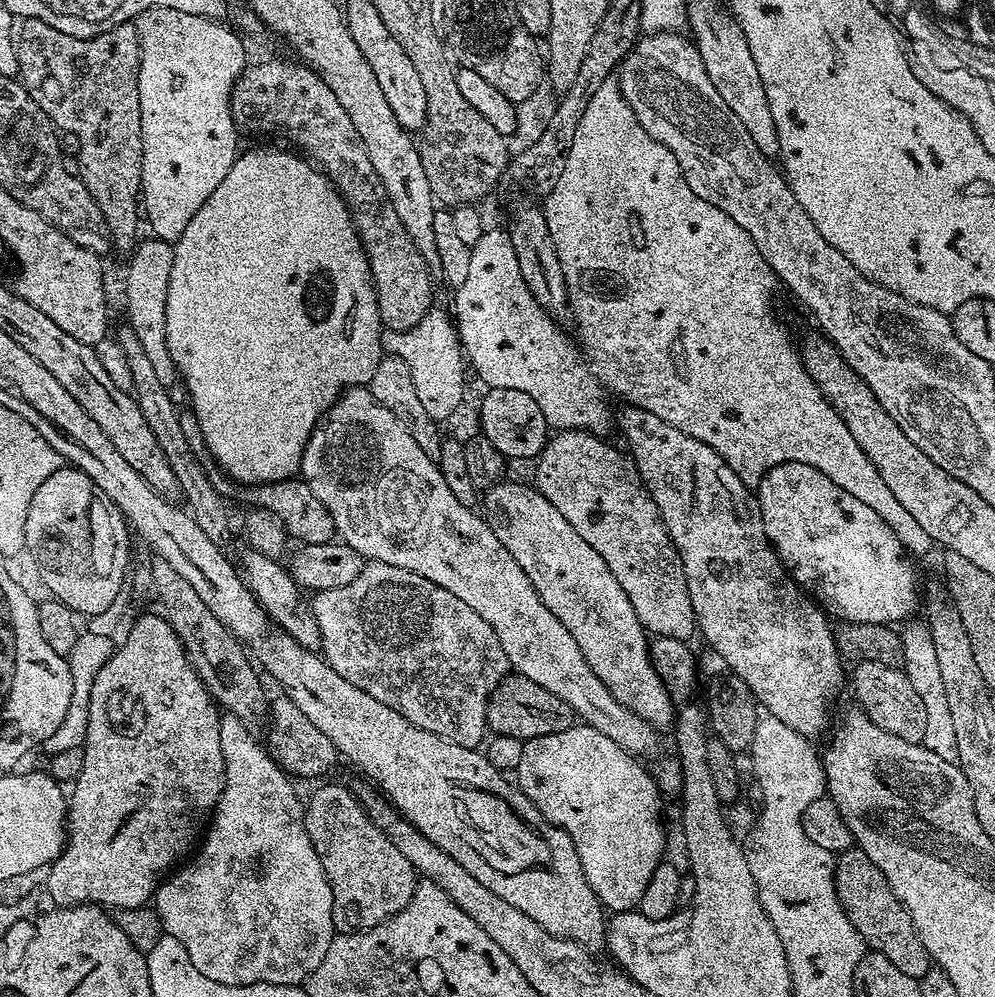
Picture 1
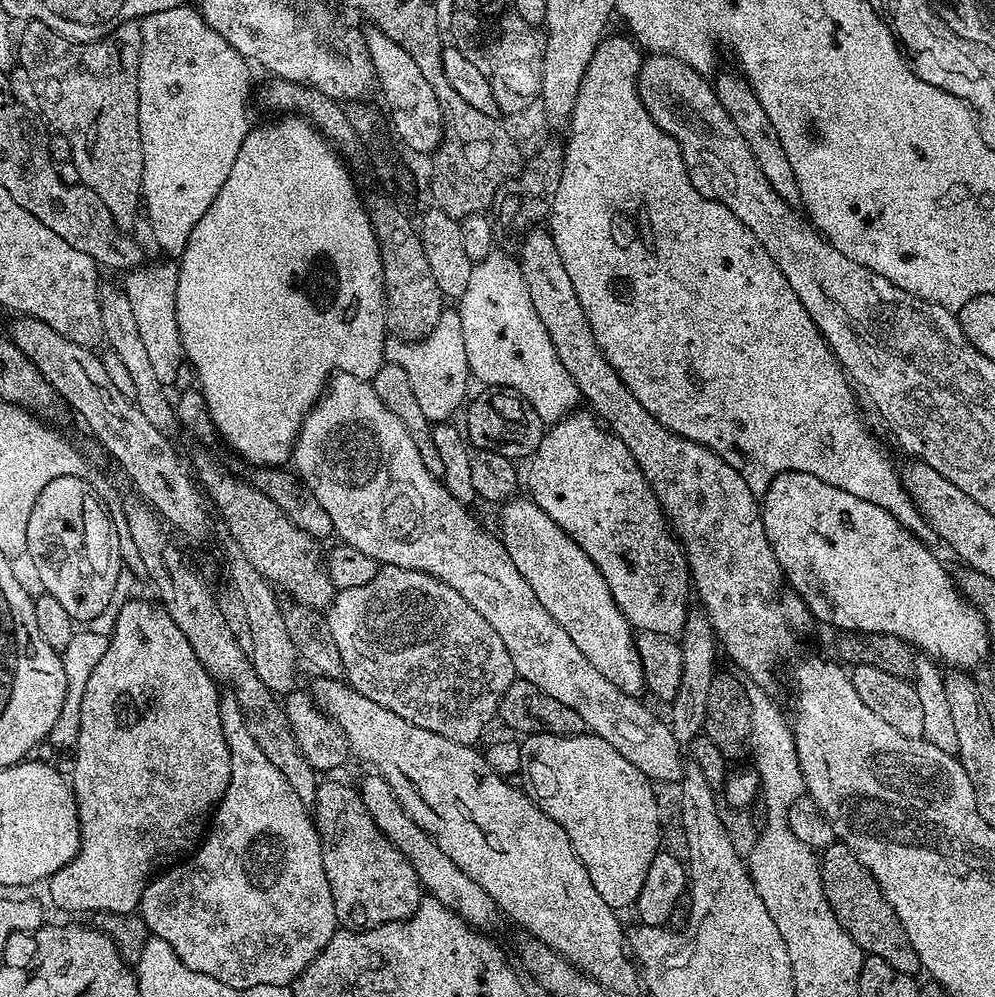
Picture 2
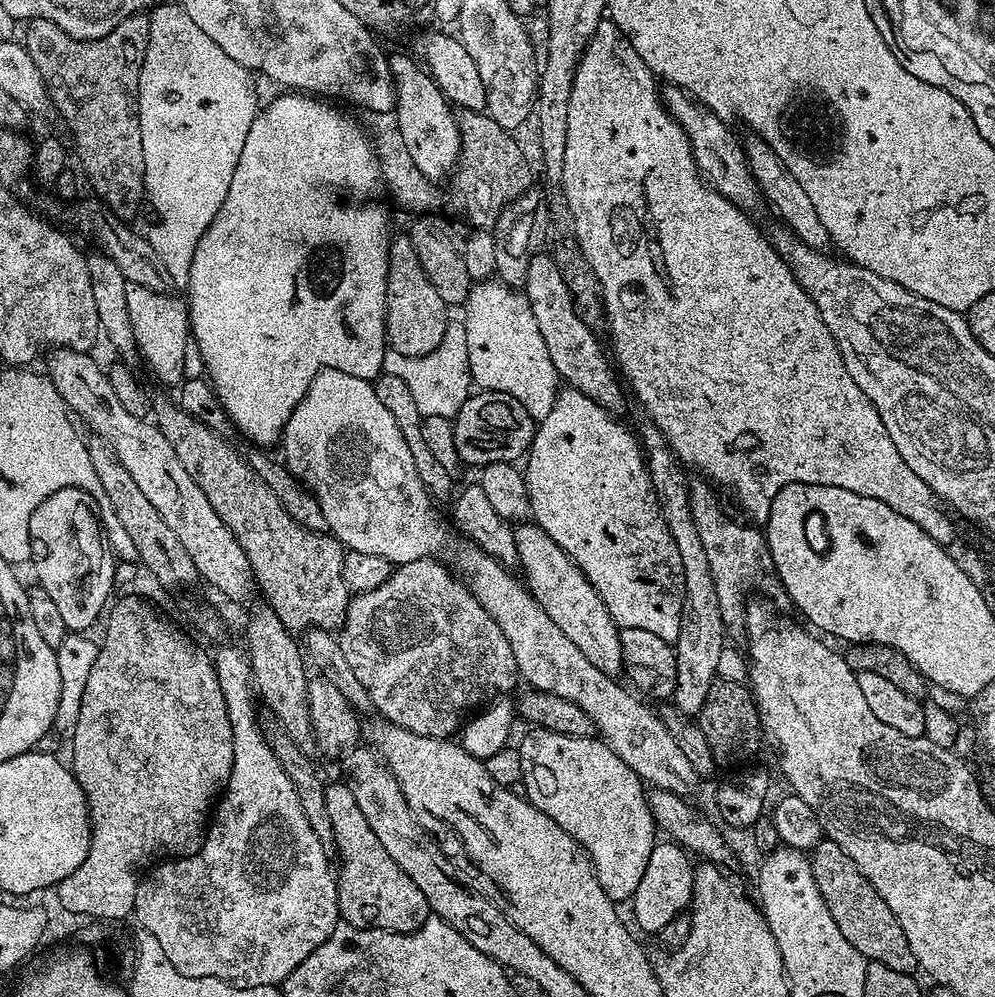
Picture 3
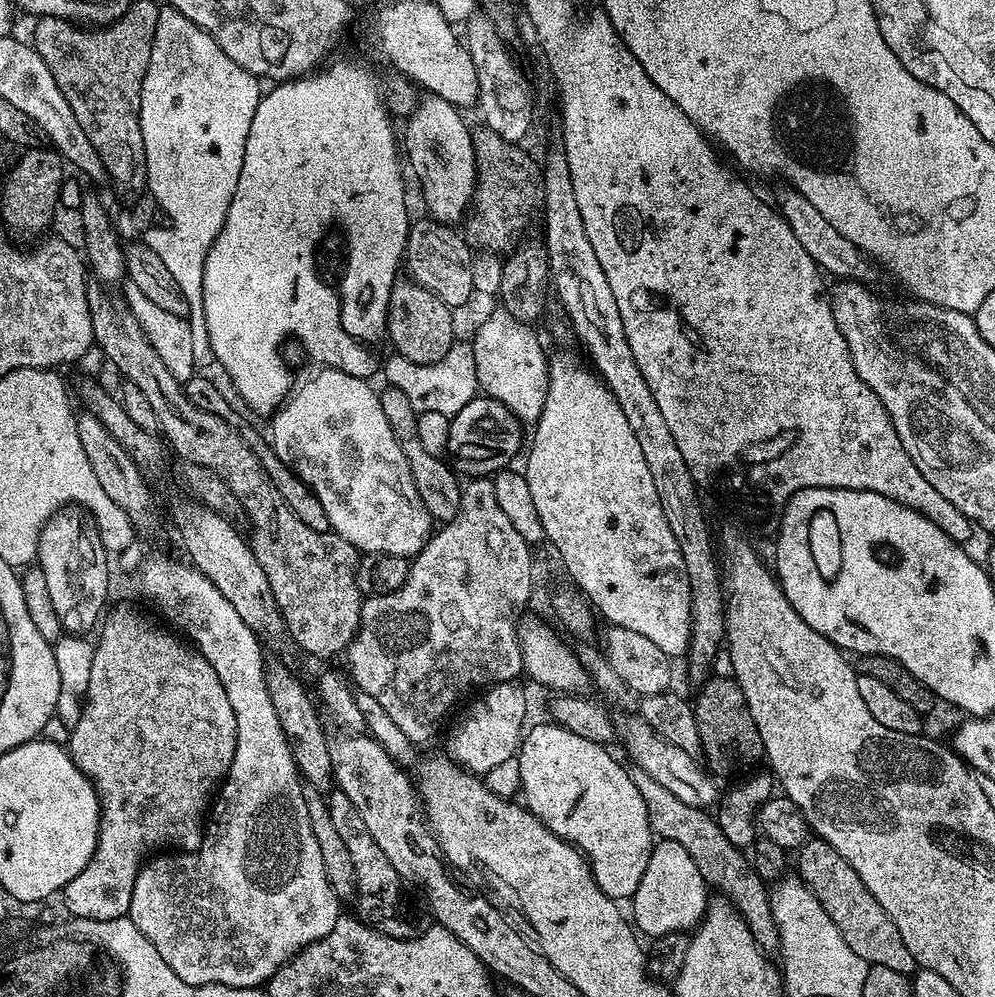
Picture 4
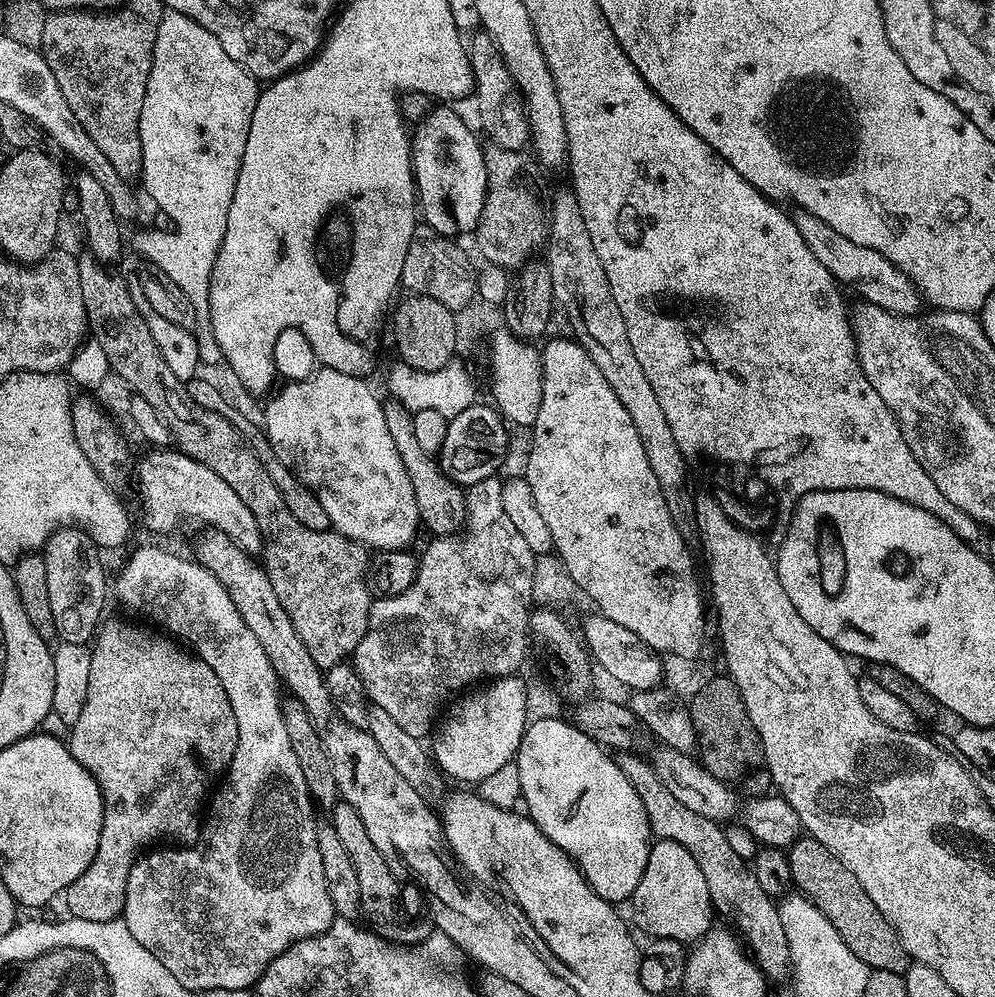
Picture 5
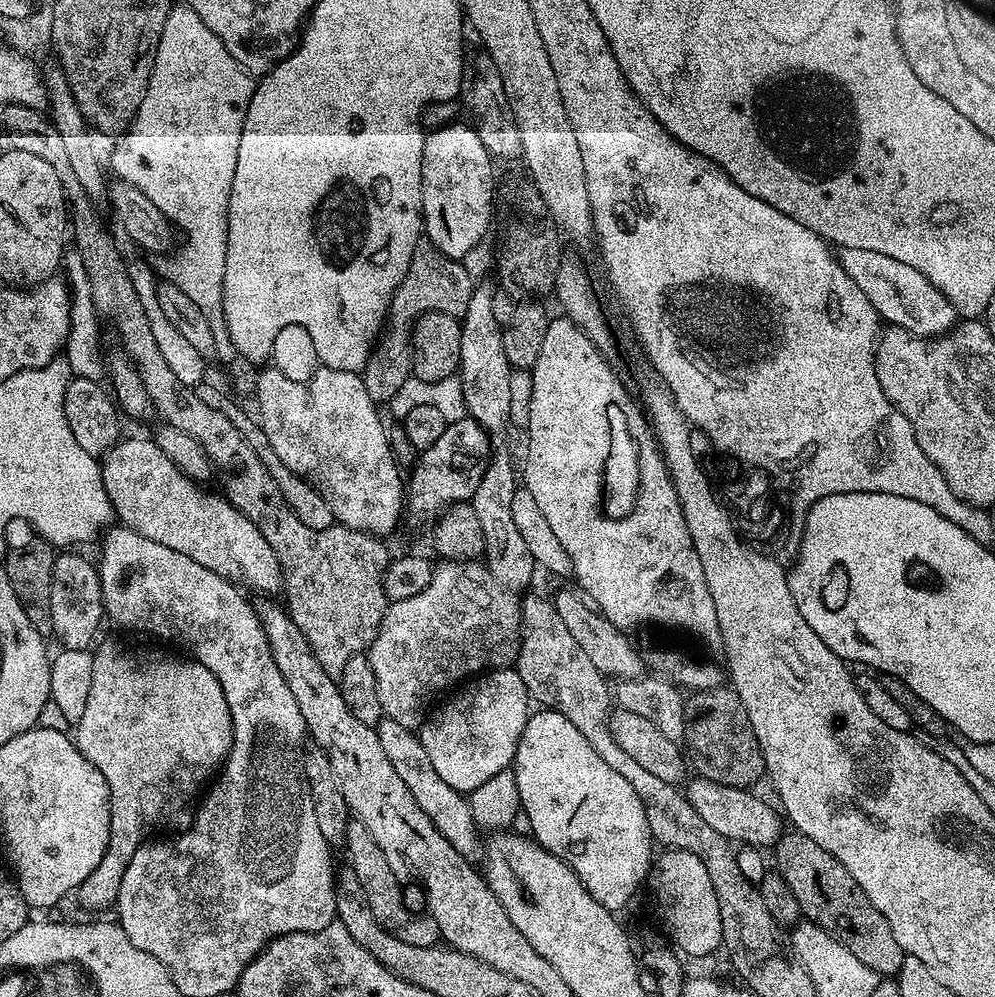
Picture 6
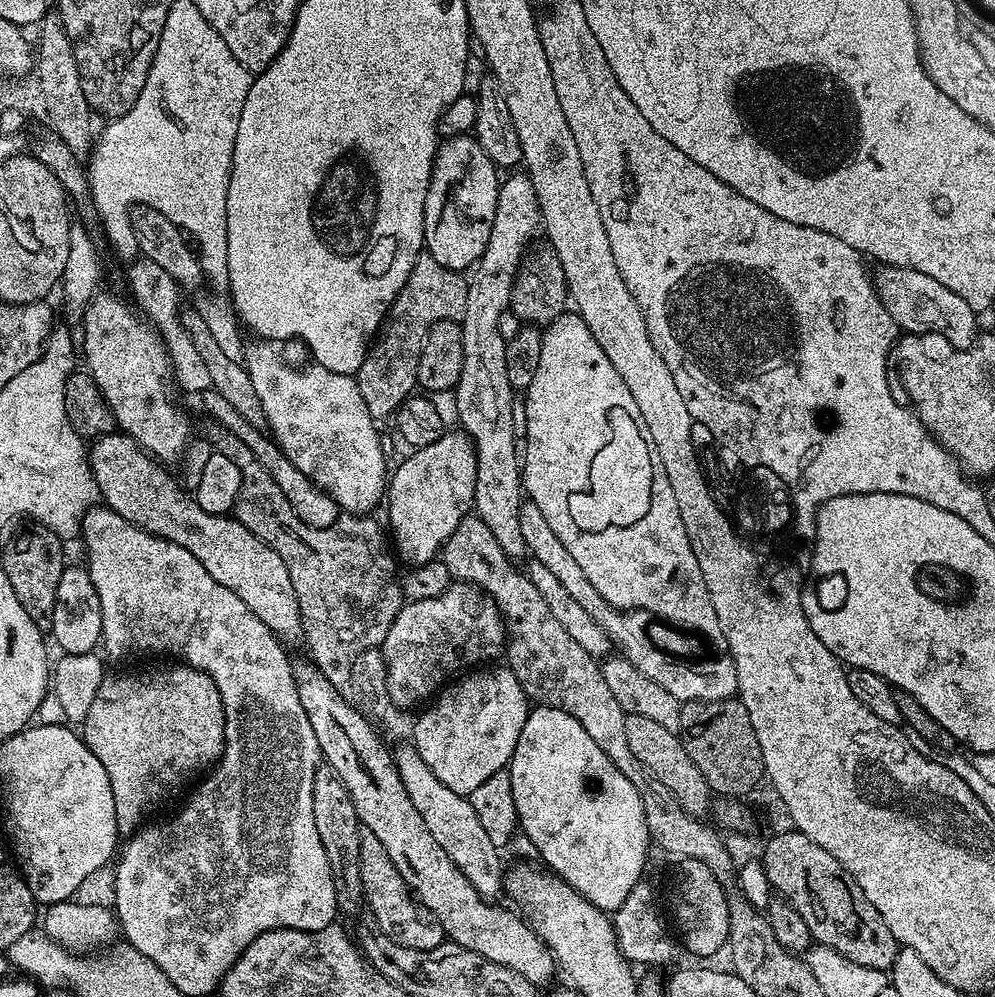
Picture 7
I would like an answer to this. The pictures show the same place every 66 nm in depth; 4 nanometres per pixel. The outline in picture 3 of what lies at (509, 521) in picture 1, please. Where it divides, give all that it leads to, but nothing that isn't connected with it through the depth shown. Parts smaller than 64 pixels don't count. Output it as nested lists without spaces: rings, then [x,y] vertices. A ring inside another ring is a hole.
[[[520,522],[515,525],[512,537],[516,543],[515,559],[520,560],[524,567],[523,579],[526,587],[532,593],[533,598],[550,614],[554,626],[586,654],[588,661],[602,674],[613,678],[621,675],[624,667],[622,658],[622,642],[620,641],[620,629],[610,618],[610,610],[606,610],[606,602],[590,586],[586,574],[580,569],[570,557],[542,530],[535,522]]]

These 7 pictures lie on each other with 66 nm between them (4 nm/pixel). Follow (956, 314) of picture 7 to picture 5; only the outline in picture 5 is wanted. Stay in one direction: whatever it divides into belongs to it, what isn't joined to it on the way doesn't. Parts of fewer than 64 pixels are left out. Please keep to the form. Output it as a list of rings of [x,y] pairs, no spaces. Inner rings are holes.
[[[797,211],[794,219],[806,246],[810,246],[814,258],[818,258],[818,262],[822,262],[826,270],[830,270],[837,284],[845,289],[853,288],[860,294],[864,304],[873,304],[899,316],[916,316],[919,313],[920,302],[922,303],[919,288],[907,273],[890,262],[890,258],[878,254],[878,250],[870,246],[858,246],[858,242],[850,242],[850,238],[838,234],[838,230],[826,226],[826,222],[808,212]]]

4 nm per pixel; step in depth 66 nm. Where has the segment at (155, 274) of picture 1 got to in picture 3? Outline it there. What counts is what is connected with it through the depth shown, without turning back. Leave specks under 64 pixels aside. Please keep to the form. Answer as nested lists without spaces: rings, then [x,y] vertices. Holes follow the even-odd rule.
[[[129,284],[126,290],[126,306],[130,309],[130,324],[134,326],[136,347],[142,360],[164,384],[179,386],[184,383],[184,363],[190,352],[190,325],[188,305],[176,294],[148,290],[141,284]]]

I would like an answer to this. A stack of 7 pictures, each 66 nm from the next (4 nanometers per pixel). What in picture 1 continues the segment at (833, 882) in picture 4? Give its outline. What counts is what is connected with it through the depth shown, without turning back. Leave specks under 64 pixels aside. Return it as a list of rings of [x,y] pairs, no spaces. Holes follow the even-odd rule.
[[[855,846],[836,856],[836,897],[854,930],[871,951],[882,954],[902,970],[902,974],[910,974],[910,978],[920,981],[928,969],[933,967],[926,946],[922,946],[922,938],[914,930],[914,922],[910,918],[904,903],[896,897],[889,886],[887,878],[878,870],[861,848]]]

